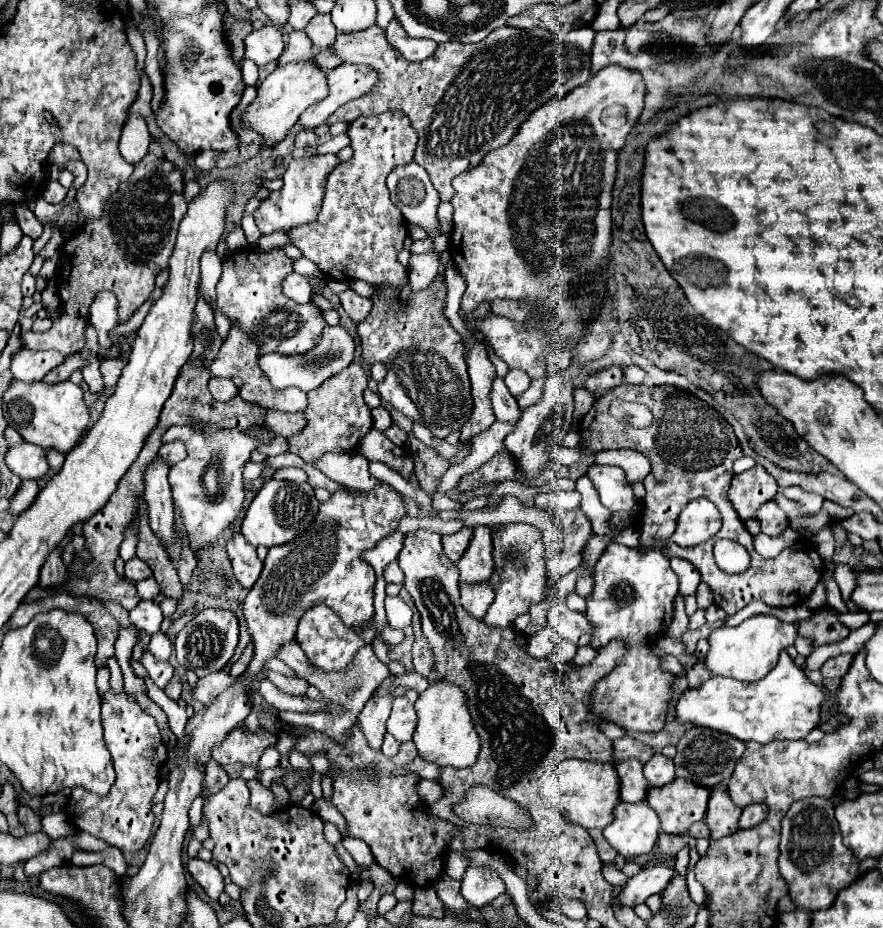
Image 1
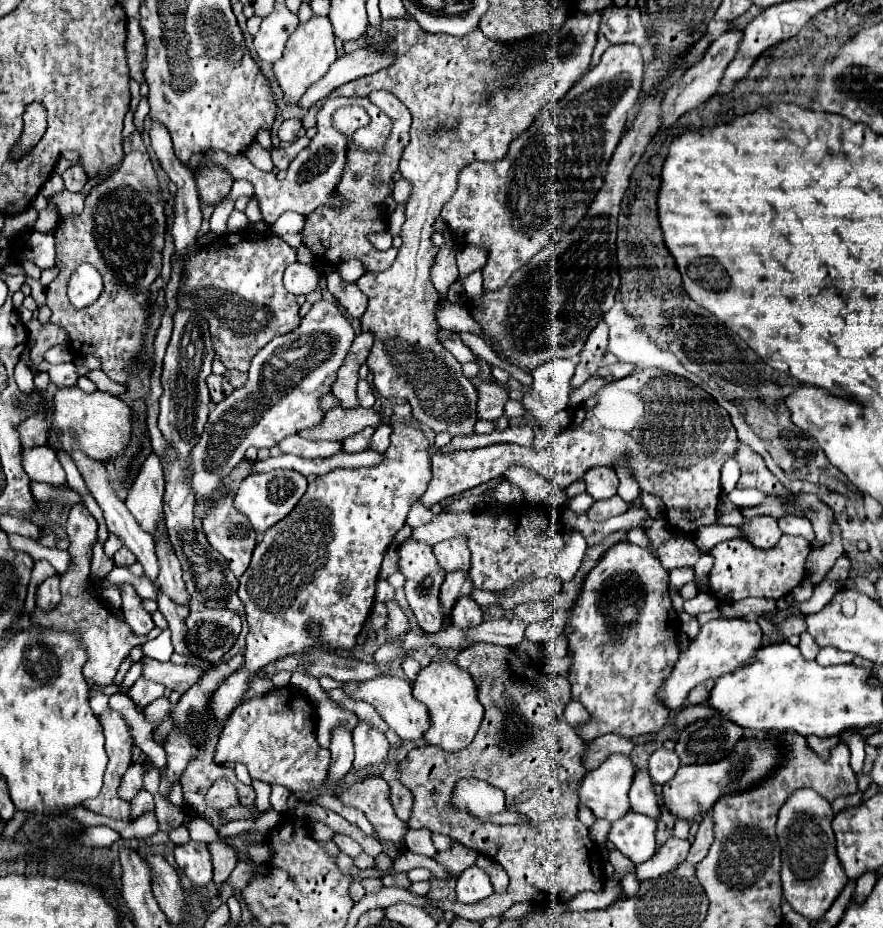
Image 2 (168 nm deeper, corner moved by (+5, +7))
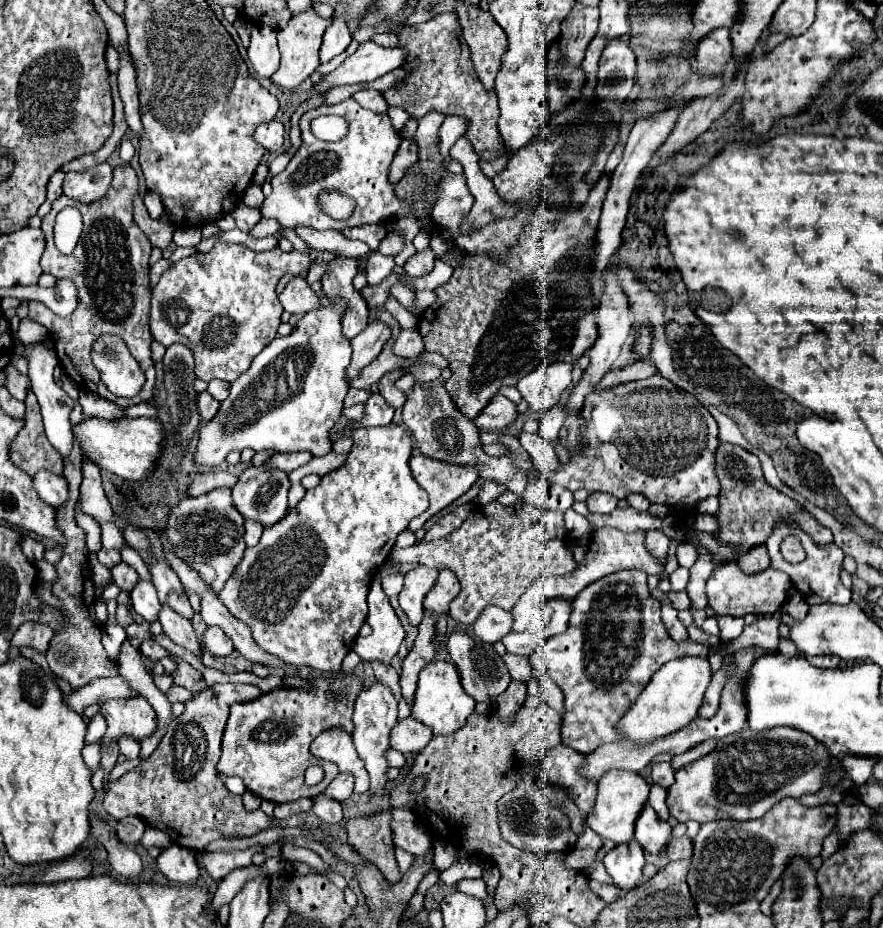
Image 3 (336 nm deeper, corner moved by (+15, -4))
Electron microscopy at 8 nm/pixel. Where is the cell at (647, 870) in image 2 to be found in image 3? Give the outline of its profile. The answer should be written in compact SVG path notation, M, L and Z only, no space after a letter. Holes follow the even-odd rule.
M688 835L682 837L672 837L668 847L666 847L666 855L670 861L680 861L680 859L690 859L692 857L692 839Z

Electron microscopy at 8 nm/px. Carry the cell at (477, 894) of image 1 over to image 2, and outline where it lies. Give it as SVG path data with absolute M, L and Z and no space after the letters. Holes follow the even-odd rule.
M470 866L466 868L458 880L456 880L456 894L458 894L458 902L464 904L474 904L478 900L484 900L492 894L492 882L490 876L478 868L478 866Z

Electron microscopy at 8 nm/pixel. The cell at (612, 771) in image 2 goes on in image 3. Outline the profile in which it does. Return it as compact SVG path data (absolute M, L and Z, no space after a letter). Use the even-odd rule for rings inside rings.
M620 769L608 771L598 783L598 797L592 813L588 815L588 827L596 831L602 839L610 839L616 845L630 843L634 839L634 823L648 801L648 791L650 785L638 773Z

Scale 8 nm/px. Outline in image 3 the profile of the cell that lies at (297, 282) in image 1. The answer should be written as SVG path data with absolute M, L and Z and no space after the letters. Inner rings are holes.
M294 277L286 289L280 293L280 303L290 315L306 315L320 307L318 295L310 289L304 277Z

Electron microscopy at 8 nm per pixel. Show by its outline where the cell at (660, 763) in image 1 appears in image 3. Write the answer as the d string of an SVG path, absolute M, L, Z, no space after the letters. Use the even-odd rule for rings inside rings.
M656 763L652 767L652 781L668 789L674 783L674 769L672 769L672 765L670 763Z

